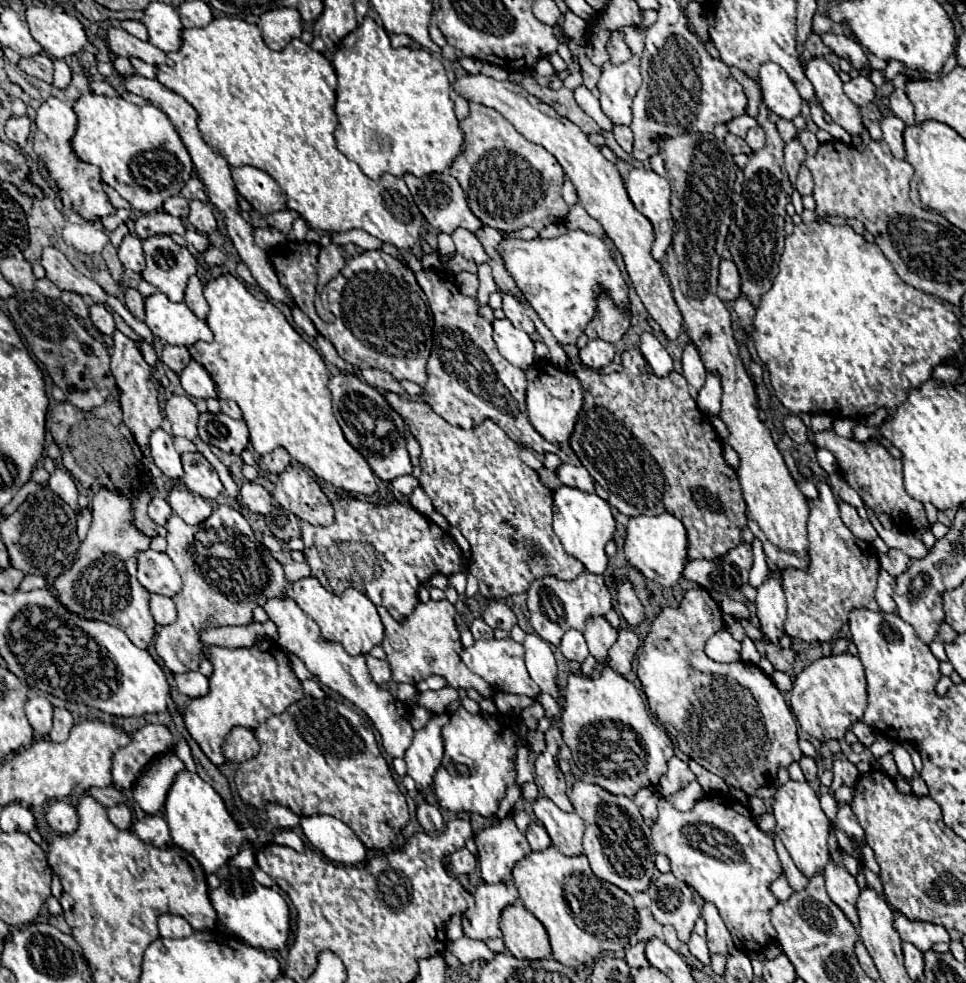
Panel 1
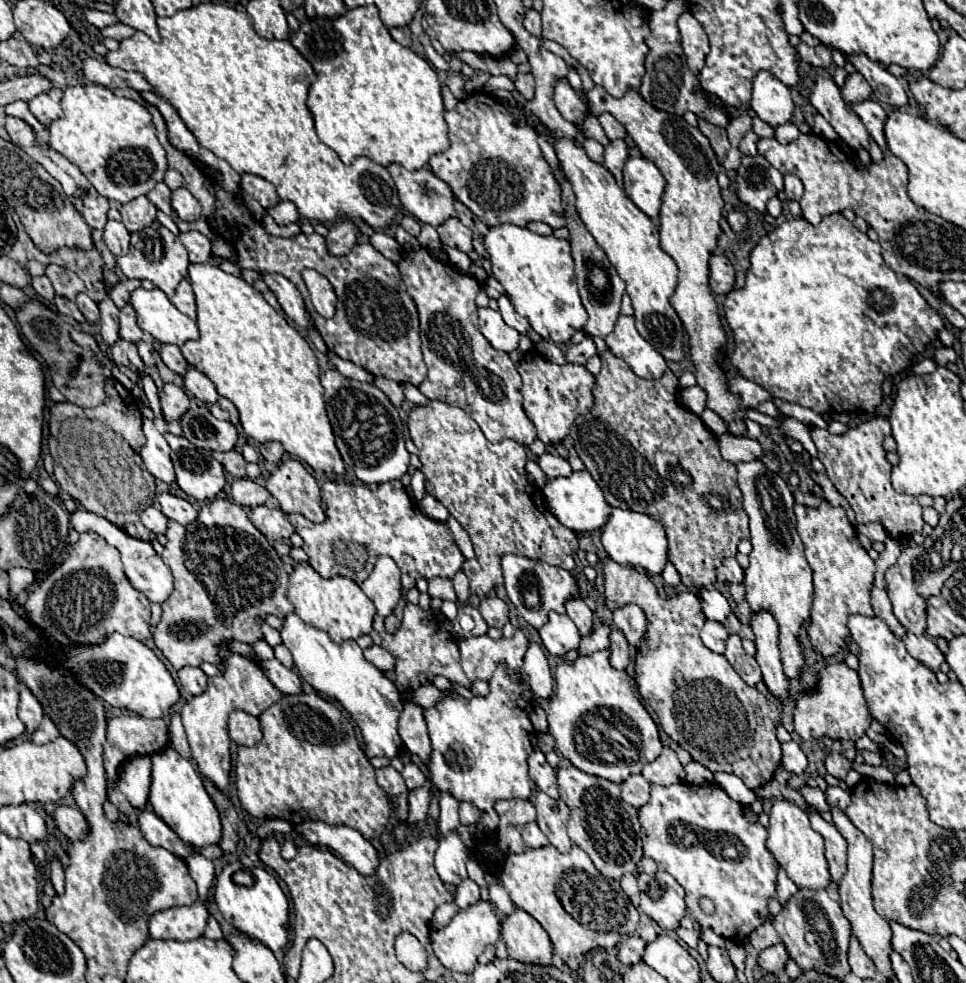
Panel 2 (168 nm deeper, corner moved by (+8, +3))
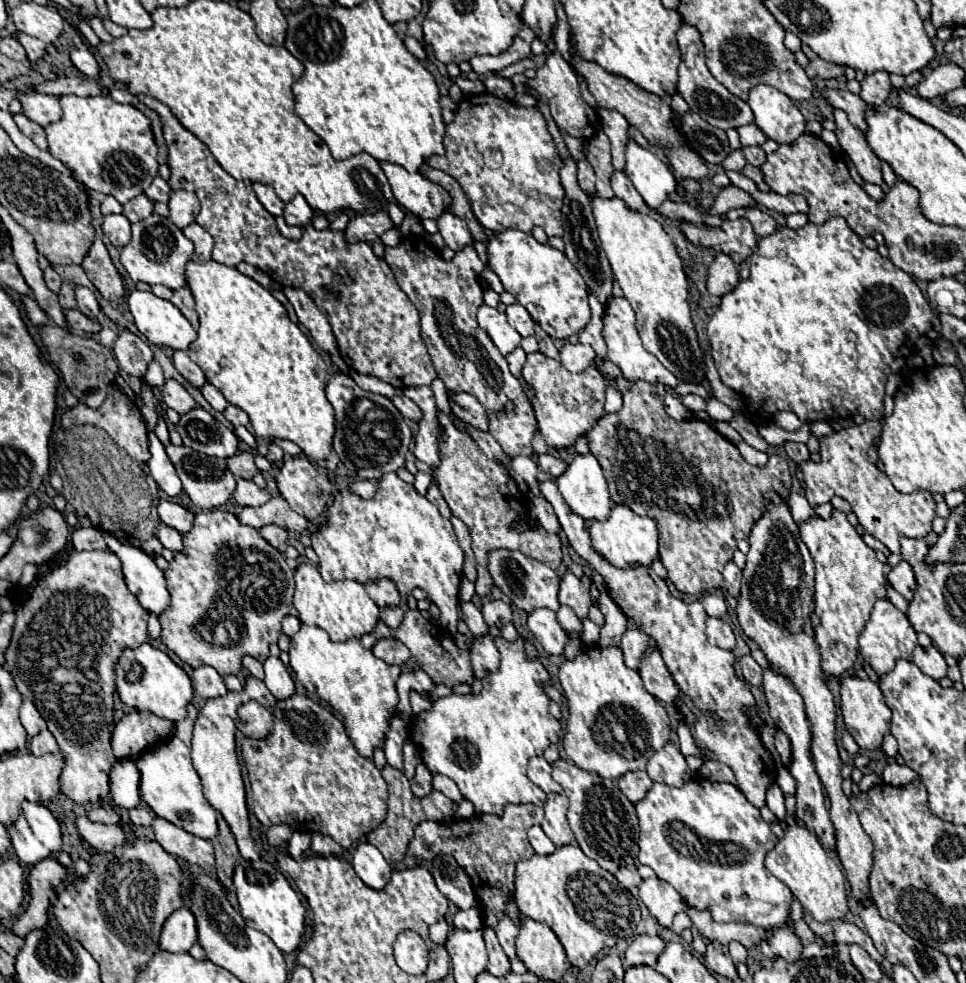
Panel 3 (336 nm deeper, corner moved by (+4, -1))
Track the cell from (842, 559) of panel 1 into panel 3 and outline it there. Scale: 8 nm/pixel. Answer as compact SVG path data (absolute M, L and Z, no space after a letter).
M833 509L829 519L811 517L799 525L801 539L809 547L815 561L815 605L821 619L815 639L821 651L823 671L839 677L857 659L857 641L871 617L877 599L885 599L885 579L891 571L887 563L879 563L875 551L867 547L847 515Z

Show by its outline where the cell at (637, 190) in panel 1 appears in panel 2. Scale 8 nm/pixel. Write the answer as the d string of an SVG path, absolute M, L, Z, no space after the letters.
M631 155L623 167L623 181L625 193L645 215L659 215L667 183L653 161L641 155Z

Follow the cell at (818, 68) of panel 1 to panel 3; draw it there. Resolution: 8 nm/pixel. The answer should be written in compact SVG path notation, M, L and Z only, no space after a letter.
M833 109L833 117L835 117L835 123L837 123L835 135L839 139L839 145L845 149L845 153L855 163L859 175L869 183L881 185L883 183L883 179L881 179L881 161L873 153L873 149L869 147L865 135L851 125L845 111Z

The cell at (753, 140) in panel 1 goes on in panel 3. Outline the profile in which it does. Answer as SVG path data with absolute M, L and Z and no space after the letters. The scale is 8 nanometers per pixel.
M755 145L755 147L743 147L743 153L745 153L747 163L751 163L755 167L761 167L765 163L765 151L759 145Z

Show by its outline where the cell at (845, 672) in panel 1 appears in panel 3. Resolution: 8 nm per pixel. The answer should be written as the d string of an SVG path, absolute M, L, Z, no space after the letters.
M845 677L841 681L841 713L845 729L853 735L857 745L861 749L873 751L881 747L883 737L889 733L889 721L891 721L891 709L885 705L883 693L877 683L871 679L859 679L859 677Z

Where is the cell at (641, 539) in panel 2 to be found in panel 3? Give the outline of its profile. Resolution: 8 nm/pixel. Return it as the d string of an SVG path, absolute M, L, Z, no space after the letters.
M613 505L607 521L589 521L587 529L591 533L593 547L601 553L611 565L623 569L623 565L643 565L649 567L655 559L659 559L657 545L657 525L649 517L639 517L625 505Z

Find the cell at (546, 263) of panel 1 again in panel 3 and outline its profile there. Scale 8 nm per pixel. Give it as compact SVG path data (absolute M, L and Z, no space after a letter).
M505 229L501 233L495 233L487 243L489 253L489 269L497 273L501 279L505 291L515 295L517 303L521 303L533 321L541 325L541 329L553 337L553 339L569 339L571 335L579 335L591 321L591 309L589 309L589 293L585 289L585 281L575 269L575 265L565 257L565 253L553 249L551 245L539 243L531 233L523 233L519 229Z

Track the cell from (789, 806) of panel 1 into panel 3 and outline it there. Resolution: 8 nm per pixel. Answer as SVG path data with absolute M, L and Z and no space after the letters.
M797 823L785 825L783 839L779 839L765 857L765 867L791 889L791 893L815 921L825 923L831 919L841 919L849 911L841 863L835 855L829 855L825 849L821 849L821 843L809 829Z

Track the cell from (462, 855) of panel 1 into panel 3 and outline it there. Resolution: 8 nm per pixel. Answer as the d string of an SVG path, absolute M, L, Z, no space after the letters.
M439 853L433 859L433 869L431 869L435 883L439 887L439 891L453 901L459 909L467 909L469 905L473 905L473 901L477 901L475 889L465 873L465 869L455 861L453 855L449 853Z

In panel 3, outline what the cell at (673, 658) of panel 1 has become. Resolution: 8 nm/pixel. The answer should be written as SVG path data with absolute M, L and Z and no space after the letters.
M545 479L539 483L541 495L553 505L559 523L571 543L571 547L587 559L593 569L605 579L607 591L611 599L619 605L619 609L637 621L641 631L651 635L657 641L657 647L663 655L663 661L667 665L667 671L675 685L679 687L679 697L675 701L675 707L681 715L681 721L689 725L691 735L701 749L703 759L719 761L727 767L731 767L737 787L743 791L743 795L755 805L765 805L765 791L769 785L775 783L777 767L771 753L765 749L757 727L751 723L747 707L757 709L757 701L753 693L749 691L749 685L741 681L733 671L733 653L713 647L705 639L705 621L707 613L699 601L685 603L681 599L675 599L665 581L653 575L649 567L629 567L629 569L617 569L613 567L603 555L599 555L593 545L589 531L585 527L585 521L581 517L573 517L569 509L565 509L565 501L561 501L561 493L553 479Z

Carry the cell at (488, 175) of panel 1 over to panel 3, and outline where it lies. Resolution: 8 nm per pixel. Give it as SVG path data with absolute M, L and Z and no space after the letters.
M493 93L467 95L455 113L455 119L447 125L445 133L445 155L433 155L427 163L433 169L439 169L451 175L463 189L471 185L479 189L479 195L469 199L471 209L479 223L489 231L501 231L507 227L521 229L529 233L535 225L543 227L549 237L561 237L561 207L565 191L559 181L559 153L555 149L555 141L547 131L547 123L539 109L527 109L511 103L509 99L497 97Z

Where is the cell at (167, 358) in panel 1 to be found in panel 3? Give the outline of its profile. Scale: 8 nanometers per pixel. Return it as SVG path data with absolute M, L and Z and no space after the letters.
M175 351L175 353L173 353L173 365L175 365L175 369L177 369L193 387L201 387L201 385L205 383L203 371L187 357L185 351Z

